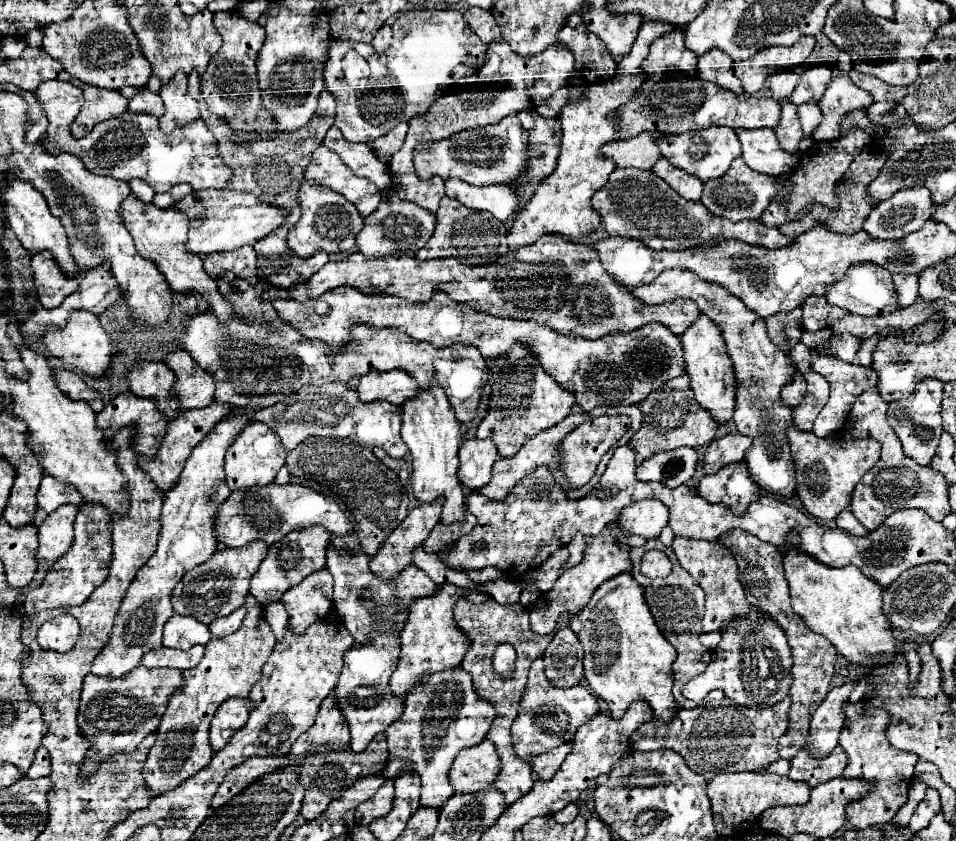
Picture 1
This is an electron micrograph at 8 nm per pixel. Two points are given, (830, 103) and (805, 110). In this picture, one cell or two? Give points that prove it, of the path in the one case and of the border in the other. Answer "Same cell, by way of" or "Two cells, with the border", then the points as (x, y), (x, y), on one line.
Two cells, with the border (812, 138), (813, 131), (823, 120), (823, 114), (817, 104)

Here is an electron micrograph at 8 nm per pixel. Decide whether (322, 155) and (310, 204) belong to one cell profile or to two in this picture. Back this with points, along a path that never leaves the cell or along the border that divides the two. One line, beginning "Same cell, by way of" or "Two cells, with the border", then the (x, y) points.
Two cells, with the border (304, 180), (308, 184), (323, 186), (326, 190), (335, 191), (335, 193), (343, 195), (349, 203), (353, 203), (357, 208), (358, 214), (364, 217)

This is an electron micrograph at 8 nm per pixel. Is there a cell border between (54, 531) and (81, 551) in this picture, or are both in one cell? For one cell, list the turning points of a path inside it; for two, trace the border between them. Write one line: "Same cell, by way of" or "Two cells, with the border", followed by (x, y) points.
Two cells, with the border (27, 589), (33, 590), (40, 587), (49, 569), (61, 557), (64, 557), (66, 552), (69, 552), (69, 549), (73, 546), (74, 522), (80, 506)

